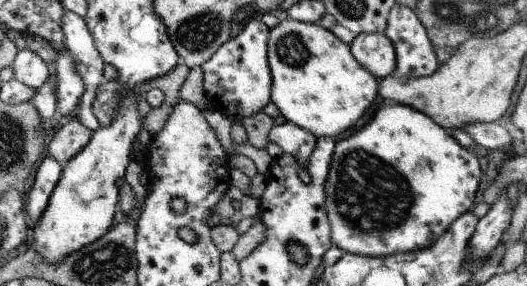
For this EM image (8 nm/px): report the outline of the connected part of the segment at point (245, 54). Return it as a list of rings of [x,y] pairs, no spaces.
[[[251,20],[237,37],[228,40],[202,65],[203,88],[208,103],[232,122],[263,111],[271,102],[271,71],[267,56],[269,28],[262,20]]]

